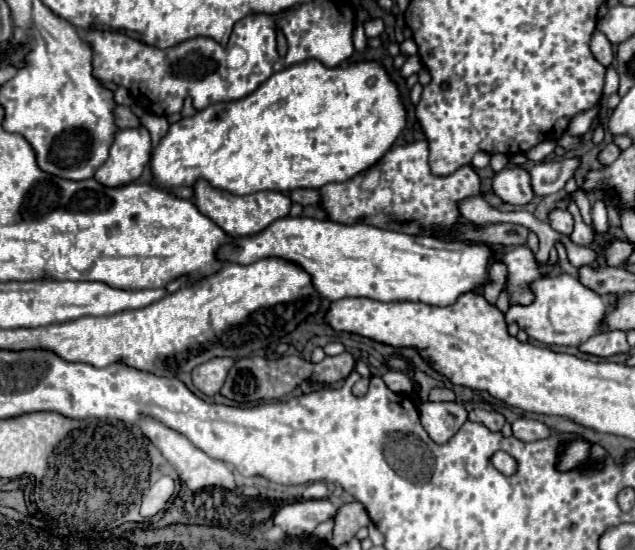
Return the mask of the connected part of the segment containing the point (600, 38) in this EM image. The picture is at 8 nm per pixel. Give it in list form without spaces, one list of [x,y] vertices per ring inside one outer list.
[[[594,31],[592,41],[590,41],[590,51],[592,51],[592,55],[594,55],[604,67],[608,67],[608,65],[612,63],[612,45],[610,45],[610,41],[606,39],[604,33]]]

